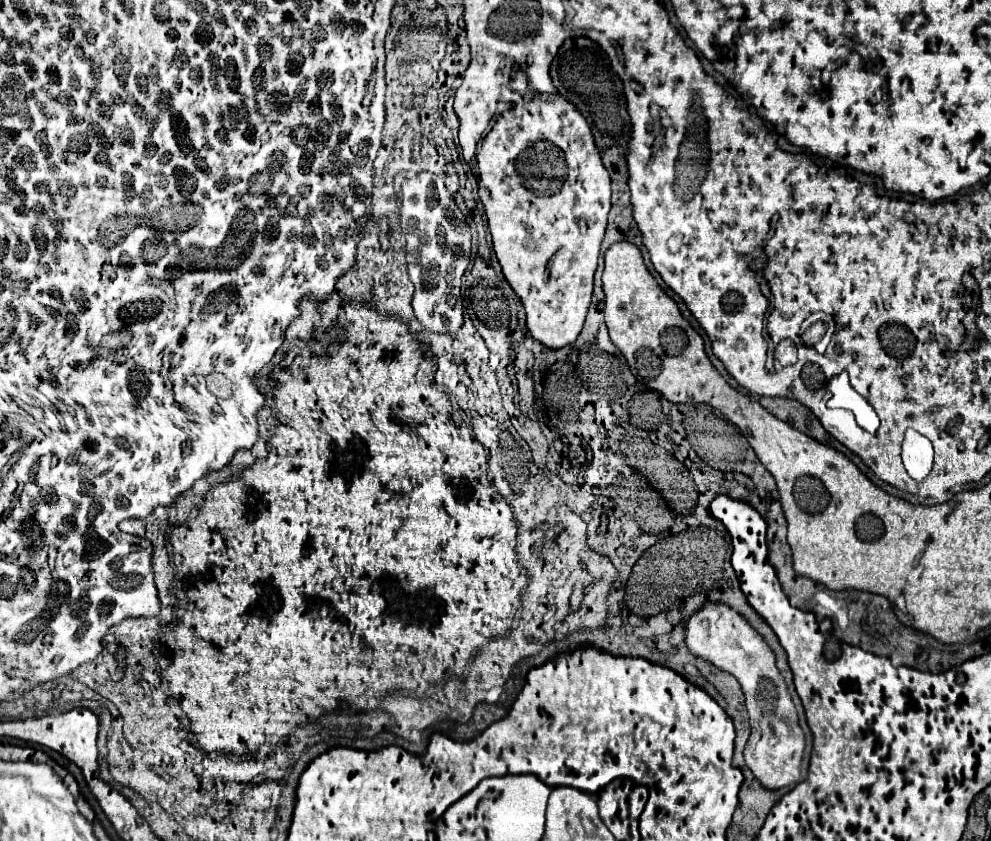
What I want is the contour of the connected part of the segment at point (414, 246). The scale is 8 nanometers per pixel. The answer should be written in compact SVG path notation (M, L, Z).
M418 172L402 184L400 228L406 236L408 274L414 282L412 308L420 326L436 334L456 334L464 326L464 300L460 294L462 274L472 256L474 242L466 214L458 208L444 184L444 176L434 172Z

